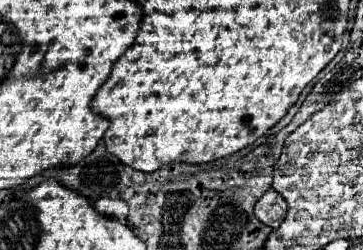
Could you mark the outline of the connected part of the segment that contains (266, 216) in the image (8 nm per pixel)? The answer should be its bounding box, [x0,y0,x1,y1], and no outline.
[255,189,287,229]

